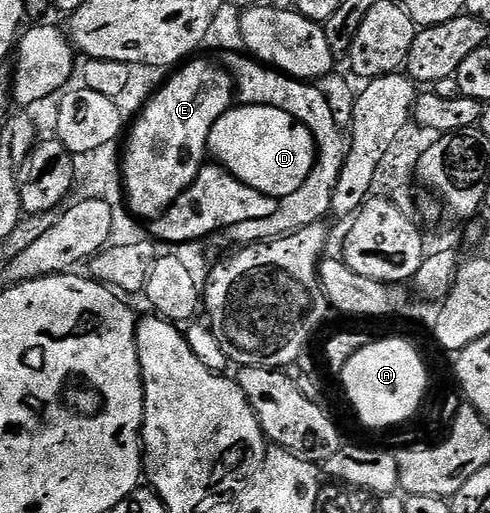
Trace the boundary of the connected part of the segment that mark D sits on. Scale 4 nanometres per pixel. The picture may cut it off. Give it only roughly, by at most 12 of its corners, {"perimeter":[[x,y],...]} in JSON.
{"perimeter":[[234,105],[208,153],[280,200],[317,159],[311,132],[273,106]]}

